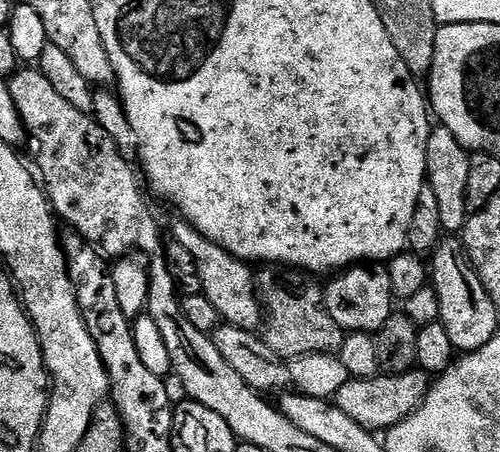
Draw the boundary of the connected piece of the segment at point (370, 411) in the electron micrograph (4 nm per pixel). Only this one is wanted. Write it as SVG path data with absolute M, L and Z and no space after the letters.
M417 368L406 374L379 373L376 378L351 378L344 384L344 388L340 388L340 392L334 394L332 401L340 408L340 412L344 412L344 416L360 424L360 428L371 432L385 432L412 416L416 408L420 408L431 385L431 375Z

